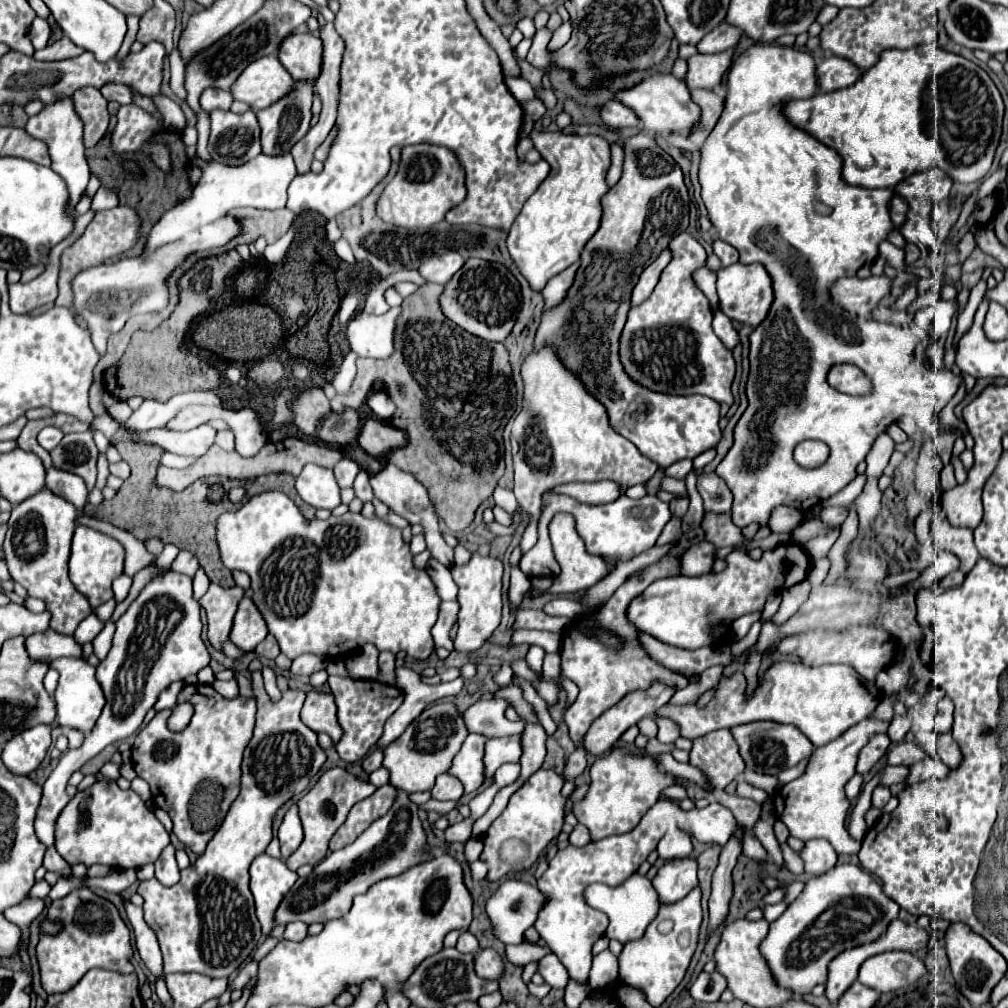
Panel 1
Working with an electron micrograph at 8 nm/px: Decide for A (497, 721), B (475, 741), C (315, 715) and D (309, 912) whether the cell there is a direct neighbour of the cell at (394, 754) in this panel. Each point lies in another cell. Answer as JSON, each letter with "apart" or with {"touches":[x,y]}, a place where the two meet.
{"A":{"touches":[464,723]},"B":{"touches":[457,752]},"C":"apart","D":{"touches":[403,791]}}

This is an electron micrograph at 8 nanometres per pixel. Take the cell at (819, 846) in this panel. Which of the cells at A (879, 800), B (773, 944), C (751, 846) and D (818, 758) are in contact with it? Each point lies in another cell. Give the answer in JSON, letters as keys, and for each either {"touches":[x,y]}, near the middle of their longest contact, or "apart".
{"A":"apart","B":{"touches":[824,873]},"C":"apart","D":{"touches":[826,840]}}

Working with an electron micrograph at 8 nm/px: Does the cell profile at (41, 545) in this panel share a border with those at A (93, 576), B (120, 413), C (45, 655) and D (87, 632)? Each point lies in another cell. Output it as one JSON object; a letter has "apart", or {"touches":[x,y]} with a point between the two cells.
{"A":{"touches":[70,577]},"B":"apart","C":{"touches":[60,632]},"D":{"touches":[80,622]}}

